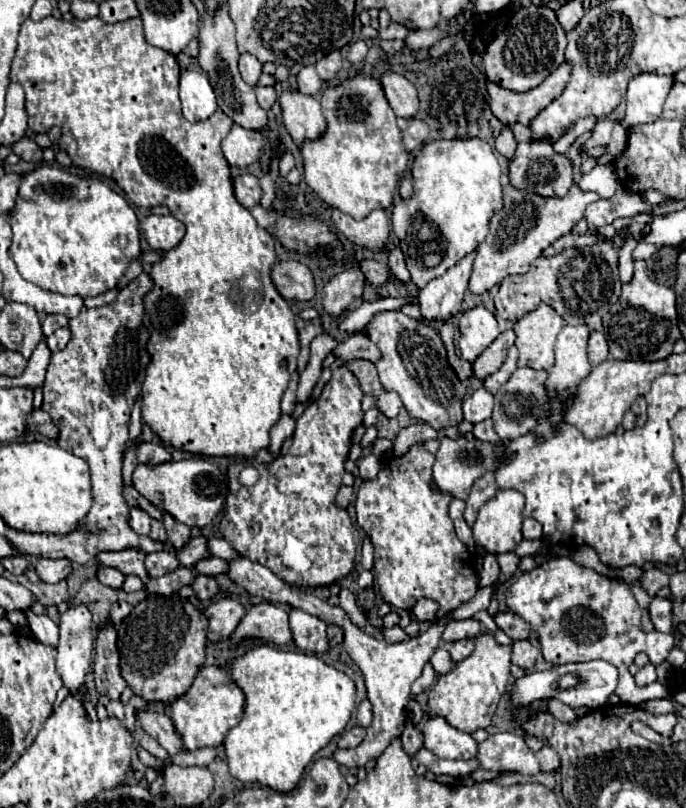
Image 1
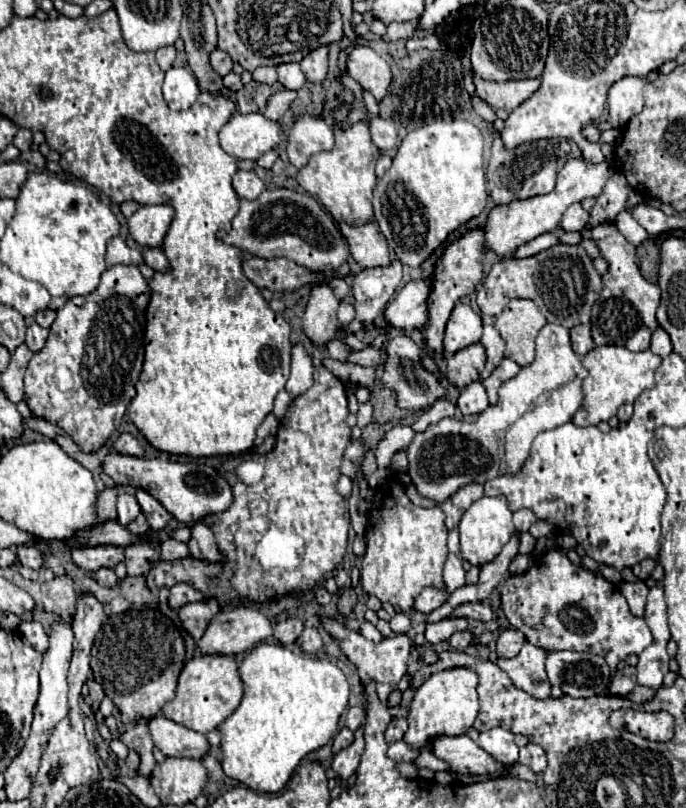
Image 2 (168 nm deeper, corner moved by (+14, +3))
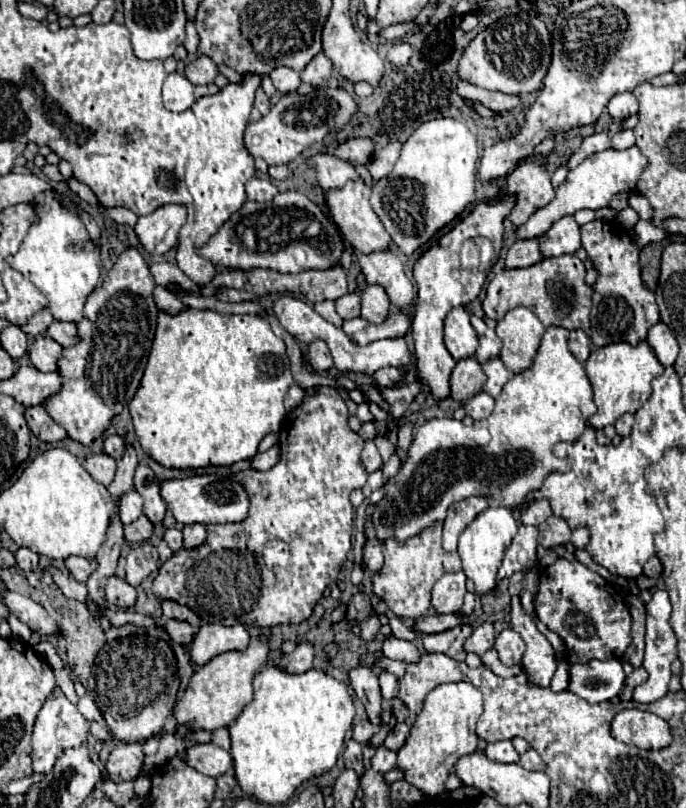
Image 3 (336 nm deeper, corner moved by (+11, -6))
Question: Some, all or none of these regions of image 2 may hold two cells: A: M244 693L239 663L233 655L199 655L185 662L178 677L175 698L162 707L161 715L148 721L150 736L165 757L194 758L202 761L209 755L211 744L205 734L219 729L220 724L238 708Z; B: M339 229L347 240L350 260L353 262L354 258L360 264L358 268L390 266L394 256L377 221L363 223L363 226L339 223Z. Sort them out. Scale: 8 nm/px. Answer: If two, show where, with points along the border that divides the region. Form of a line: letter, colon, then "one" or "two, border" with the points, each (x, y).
A: two, border (161, 715), (163, 714), (173, 721), (204, 734)
B: one

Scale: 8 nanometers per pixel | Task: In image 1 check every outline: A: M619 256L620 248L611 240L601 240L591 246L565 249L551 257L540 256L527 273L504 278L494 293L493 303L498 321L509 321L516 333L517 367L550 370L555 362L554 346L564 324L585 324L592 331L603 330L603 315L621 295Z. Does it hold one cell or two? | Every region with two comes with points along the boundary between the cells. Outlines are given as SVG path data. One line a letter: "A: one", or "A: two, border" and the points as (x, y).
A: two, border (565, 323), (549, 304), (543, 303), (530, 312), (526, 312), (511, 325)

